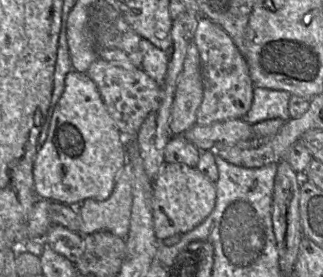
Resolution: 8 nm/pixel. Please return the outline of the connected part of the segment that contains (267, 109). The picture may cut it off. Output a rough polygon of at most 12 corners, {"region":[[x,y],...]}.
{"region":[[254,86],[251,108],[242,119],[251,125],[290,119],[284,90]]}

